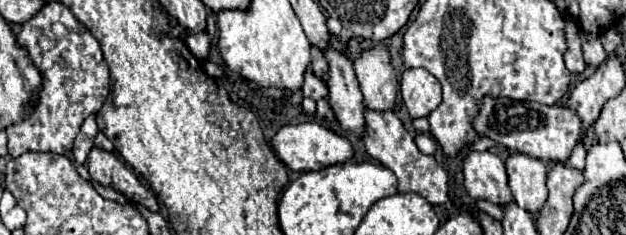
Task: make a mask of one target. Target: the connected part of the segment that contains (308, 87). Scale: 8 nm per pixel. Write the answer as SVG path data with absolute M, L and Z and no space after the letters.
M311 71L305 73L305 83L303 83L303 89L301 89L301 91L303 91L305 97L311 97L311 99L315 99L315 101L325 99L325 97L329 95L327 85L325 85L321 79L317 79Z

